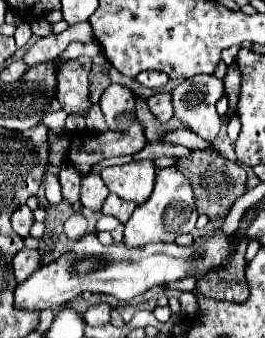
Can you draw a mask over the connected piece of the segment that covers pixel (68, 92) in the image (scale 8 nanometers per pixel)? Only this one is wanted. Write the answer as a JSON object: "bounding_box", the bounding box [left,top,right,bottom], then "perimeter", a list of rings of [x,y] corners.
{"bounding_box":[56,56,92,114],"perimeter":[[[80,56],[70,64],[58,68],[58,92],[56,98],[68,114],[88,114],[92,108],[90,90],[88,90],[88,72],[92,58]]]}

